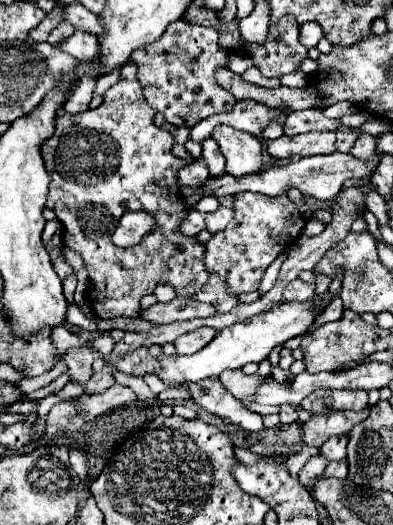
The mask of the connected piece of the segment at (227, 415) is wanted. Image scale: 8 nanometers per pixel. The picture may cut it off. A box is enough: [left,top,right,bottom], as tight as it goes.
[187,377,263,433]

